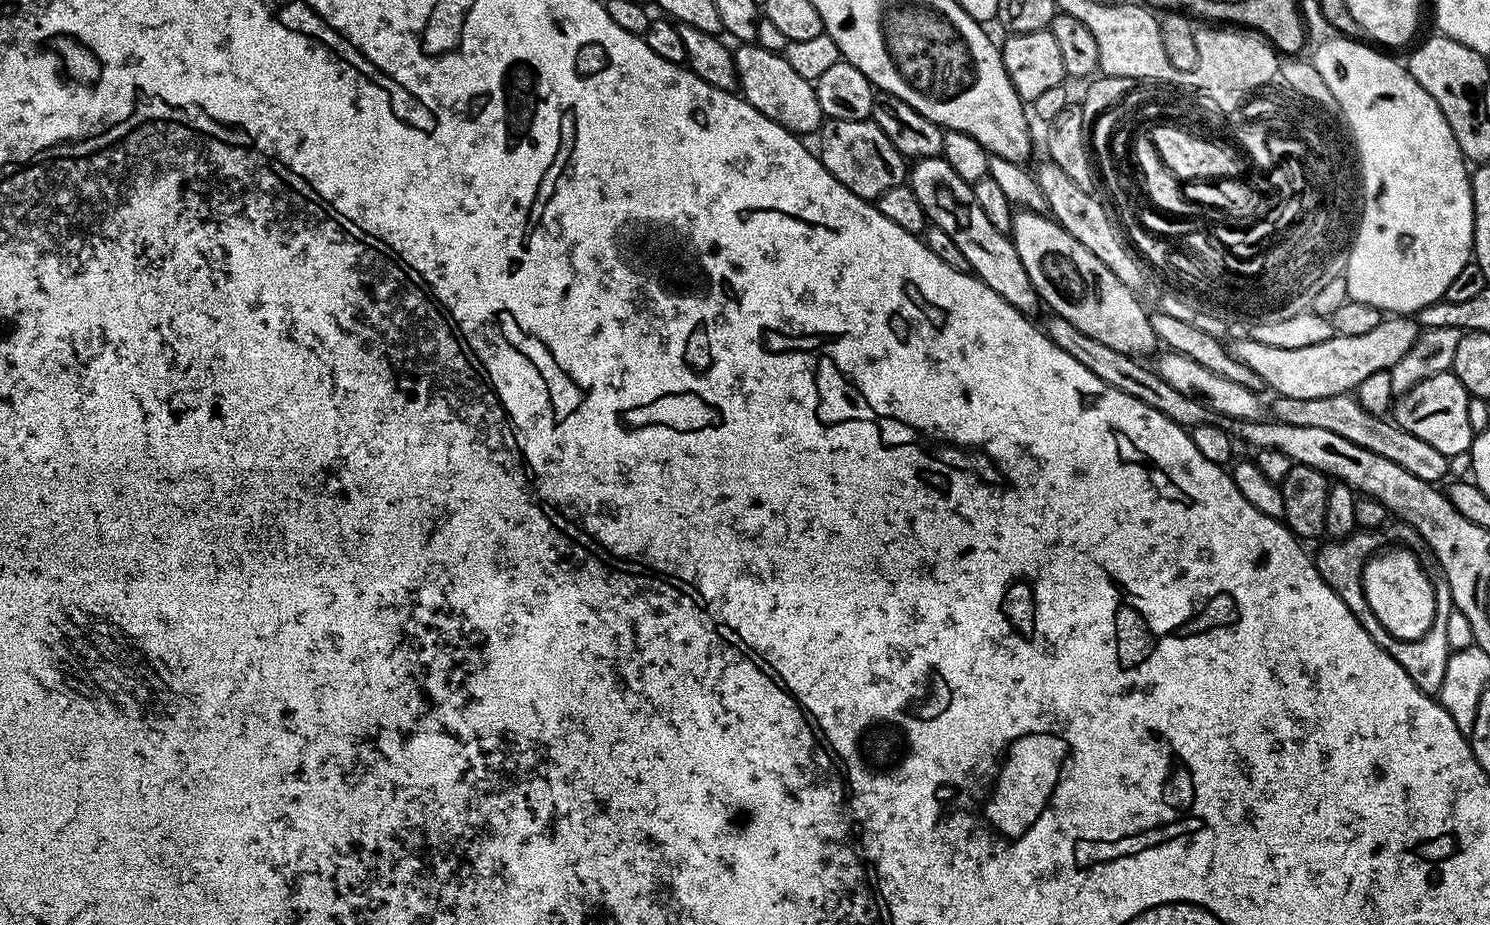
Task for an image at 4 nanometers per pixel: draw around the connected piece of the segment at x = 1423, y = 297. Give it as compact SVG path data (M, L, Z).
M1333 38L1315 45L1312 65L1322 74L1322 82L1330 86L1330 94L1334 94L1336 104L1340 107L1340 115L1350 133L1351 143L1354 145L1355 155L1358 157L1358 172L1364 175L1364 208L1358 212L1358 227L1354 232L1352 246L1348 250L1348 263L1343 278L1348 287L1348 299L1366 302L1366 306L1379 308L1385 314L1416 314L1421 308L1439 301L1444 295L1446 286L1454 282L1454 278L1473 259L1472 231L1474 230L1474 214L1472 213L1472 181L1470 168L1466 158L1454 138L1454 130L1450 130L1450 122L1442 114L1438 102L1408 73L1407 67L1388 56L1383 56L1375 47L1367 48L1367 43L1359 40L1345 40Z

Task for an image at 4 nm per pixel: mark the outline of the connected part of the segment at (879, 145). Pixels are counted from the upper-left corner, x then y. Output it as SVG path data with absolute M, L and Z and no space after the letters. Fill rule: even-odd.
M871 118L867 120L829 119L823 125L819 136L818 155L828 173L838 178L842 186L846 186L863 200L869 202L879 200L882 194L886 194L886 190L894 190L894 186L905 183L909 175L910 168L906 163L906 157L892 145L890 138L886 138L886 134L882 134L880 127Z

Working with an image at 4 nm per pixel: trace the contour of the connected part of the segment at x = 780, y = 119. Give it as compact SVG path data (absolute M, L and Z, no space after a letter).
M744 42L735 49L734 55L739 91L754 110L766 114L766 118L778 122L778 126L788 132L815 133L821 127L825 114L820 108L813 81L802 78L802 74L793 70L783 54L761 48L755 42Z

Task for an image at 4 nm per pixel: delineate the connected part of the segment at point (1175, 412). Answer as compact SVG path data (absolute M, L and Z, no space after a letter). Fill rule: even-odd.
M1055 314L1049 315L1049 317L1046 335L1059 348L1066 350L1066 354L1070 354L1070 358L1082 362L1082 366L1086 366L1086 370L1090 370L1090 374L1098 374L1098 378L1102 378L1104 384L1114 386L1114 390L1122 390L1122 394L1130 394L1130 398L1138 398L1138 402L1146 402L1146 406L1154 406L1154 410L1166 414L1166 418L1170 418L1174 423L1189 430L1203 424L1217 423L1218 417L1215 412L1211 412L1205 404L1186 394L1178 394L1178 390L1174 390L1174 386L1170 386L1170 382L1166 382L1159 376L1155 367L1148 365L1147 368L1146 365L1140 364L1144 362L1137 357L1114 350L1111 346L1098 342L1098 338L1090 338L1090 334L1082 334L1082 330L1078 330L1078 326L1074 326L1074 322L1066 322L1066 318Z

